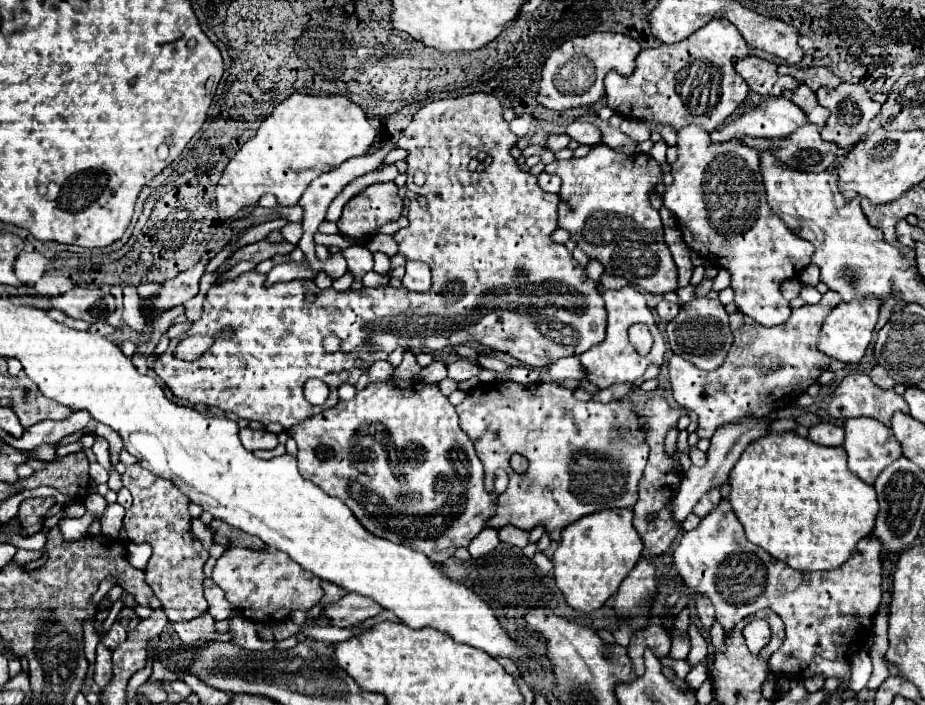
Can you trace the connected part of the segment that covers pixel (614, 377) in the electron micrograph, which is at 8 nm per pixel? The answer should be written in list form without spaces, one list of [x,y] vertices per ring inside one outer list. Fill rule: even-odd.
[[[627,285],[619,291],[603,291],[603,299],[605,299],[605,309],[607,309],[607,315],[609,315],[609,321],[607,321],[607,335],[605,335],[605,341],[599,343],[599,345],[593,345],[589,351],[585,351],[583,355],[579,355],[585,371],[587,371],[587,379],[597,385],[599,389],[607,389],[615,383],[633,383],[635,379],[639,379],[645,369],[655,363],[659,367],[663,367],[665,363],[665,337],[661,335],[657,323],[655,323],[655,315],[653,311],[647,307],[647,301],[643,297],[643,293],[639,293],[633,285]],[[633,323],[647,323],[651,333],[653,333],[653,349],[649,351],[647,357],[641,357],[635,353],[633,345],[629,343],[627,339],[627,329],[633,325]]]

